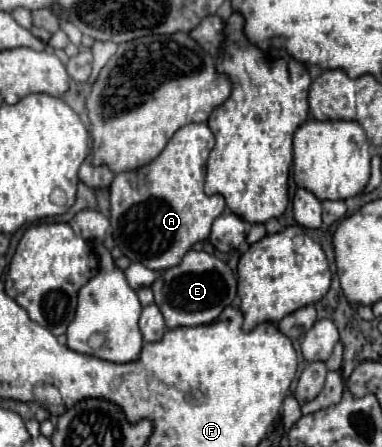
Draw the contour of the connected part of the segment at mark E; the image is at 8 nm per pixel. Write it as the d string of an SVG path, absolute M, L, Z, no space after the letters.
M190 250L178 266L164 270L164 274L152 284L152 292L156 298L154 302L160 306L168 328L200 326L216 320L220 312L234 302L236 276L226 266L226 262L222 262L214 254Z

